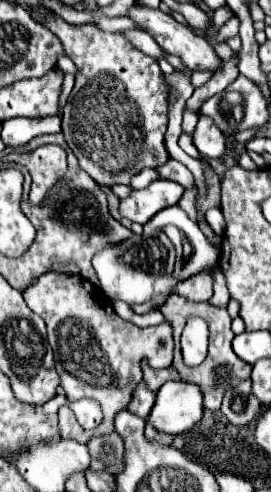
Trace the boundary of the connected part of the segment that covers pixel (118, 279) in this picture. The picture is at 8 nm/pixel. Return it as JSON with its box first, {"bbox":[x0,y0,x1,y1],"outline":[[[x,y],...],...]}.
{"bbox":[92,244,180,306],"outline":[[[112,244],[112,246],[106,246],[106,248],[96,250],[96,254],[94,254],[94,258],[92,258],[92,266],[94,266],[96,274],[98,274],[102,292],[104,292],[110,300],[122,300],[122,302],[126,302],[126,304],[146,304],[146,302],[152,302],[154,306],[162,306],[180,280],[174,278],[172,274],[166,274],[164,266],[160,266],[162,270],[154,270],[154,274],[142,272],[140,268],[136,270],[136,268],[132,268],[132,266],[124,266],[124,264],[120,262],[120,256],[122,256],[122,254],[124,254],[124,252],[122,252],[122,246],[120,246],[120,244],[118,244],[118,246]]]}

